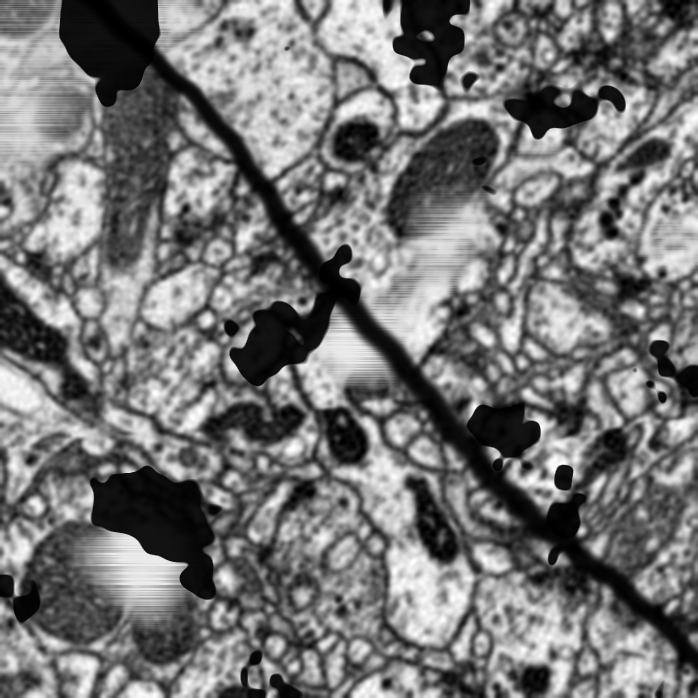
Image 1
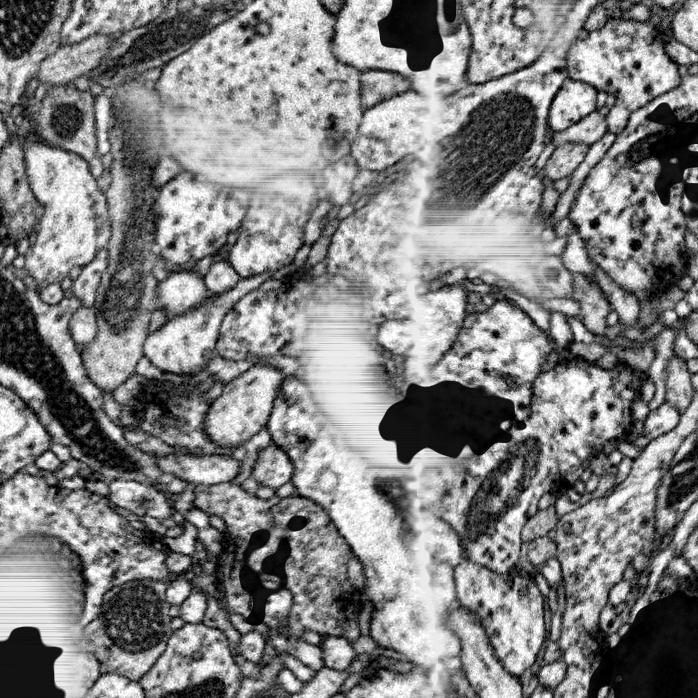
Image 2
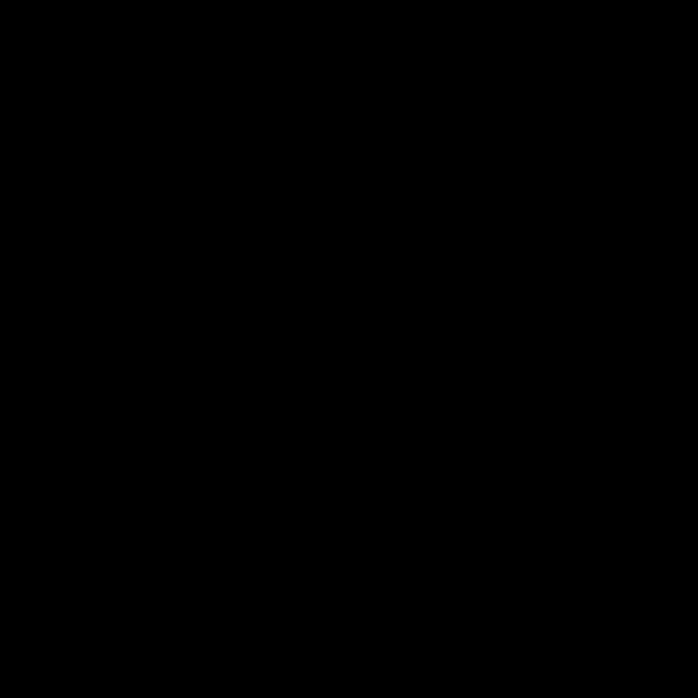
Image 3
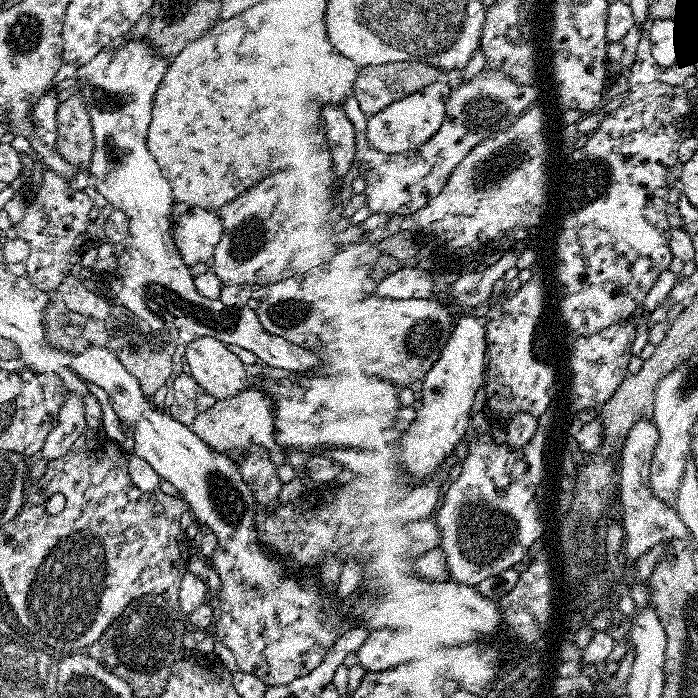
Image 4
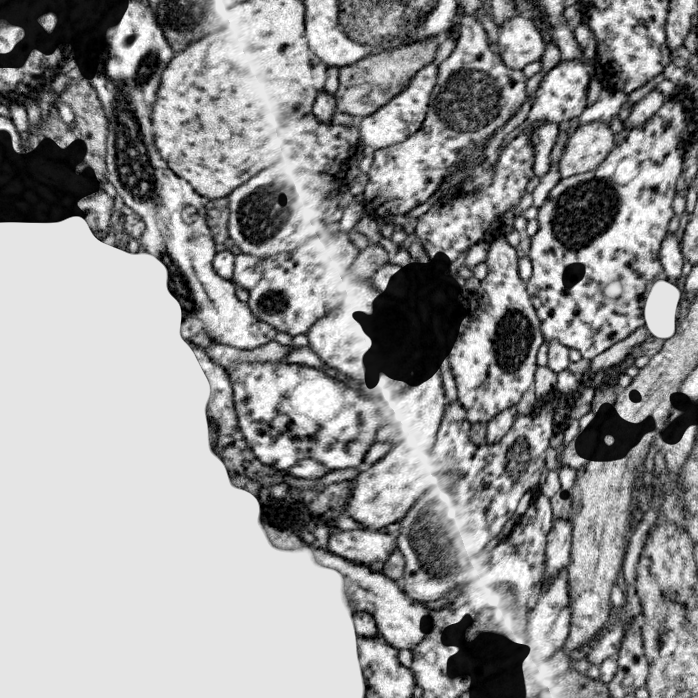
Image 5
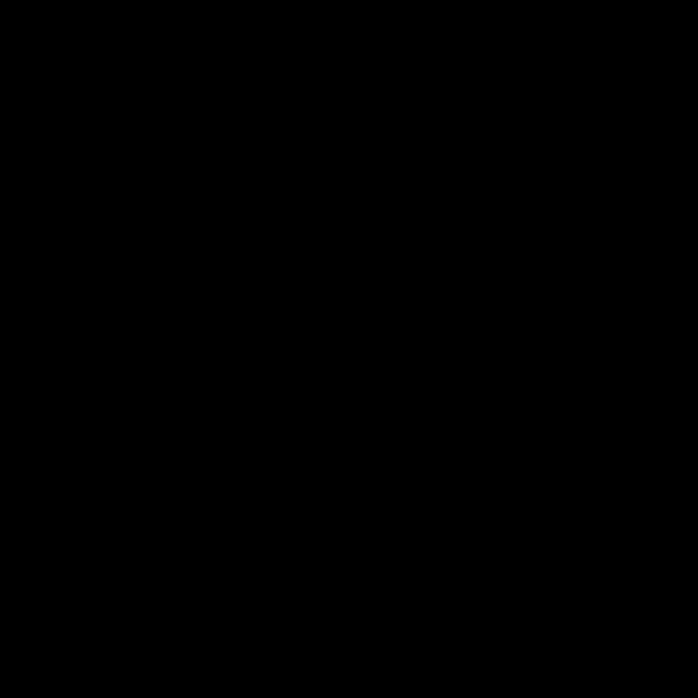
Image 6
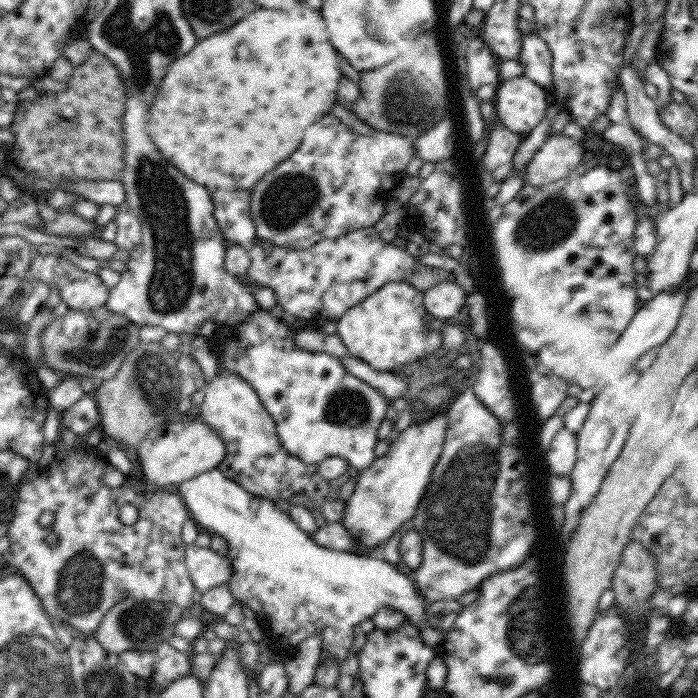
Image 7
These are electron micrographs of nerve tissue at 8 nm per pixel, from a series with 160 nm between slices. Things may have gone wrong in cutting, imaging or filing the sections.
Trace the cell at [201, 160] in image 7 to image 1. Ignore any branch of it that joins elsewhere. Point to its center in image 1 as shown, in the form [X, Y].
[239, 102]

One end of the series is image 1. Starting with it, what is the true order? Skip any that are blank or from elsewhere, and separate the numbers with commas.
1, 2, 4, 5, 7

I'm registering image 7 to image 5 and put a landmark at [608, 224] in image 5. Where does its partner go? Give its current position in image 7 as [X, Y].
[581, 227]

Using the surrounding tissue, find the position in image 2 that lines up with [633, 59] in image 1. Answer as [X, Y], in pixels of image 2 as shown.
[665, 28]

